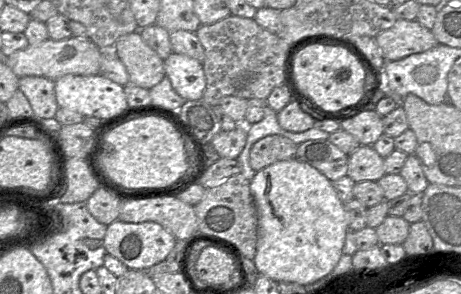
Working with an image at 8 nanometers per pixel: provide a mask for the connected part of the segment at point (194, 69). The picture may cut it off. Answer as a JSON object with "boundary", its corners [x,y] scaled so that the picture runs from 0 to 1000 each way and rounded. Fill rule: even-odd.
{"boundary":[[[375,177],[356,204],[356,224],[358,255],[395,333],[401,340],[438,337],[447,296],[438,207]]]}

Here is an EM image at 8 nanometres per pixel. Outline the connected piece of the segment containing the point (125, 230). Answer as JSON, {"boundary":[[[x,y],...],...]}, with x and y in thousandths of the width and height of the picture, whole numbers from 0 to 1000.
{"boundary":[[[252,748],[232,769],[226,806],[230,857],[284,918],[319,918],[360,881],[382,833],[382,810],[347,762],[330,752],[275,759]]]}

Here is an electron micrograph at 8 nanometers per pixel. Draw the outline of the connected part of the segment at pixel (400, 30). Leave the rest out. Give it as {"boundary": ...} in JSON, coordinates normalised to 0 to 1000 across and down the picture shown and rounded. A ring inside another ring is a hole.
{"boundary":[[[861,65],[852,88],[824,109],[813,136],[837,207],[922,177],[950,150],[935,99],[905,68],[879,65]]]}

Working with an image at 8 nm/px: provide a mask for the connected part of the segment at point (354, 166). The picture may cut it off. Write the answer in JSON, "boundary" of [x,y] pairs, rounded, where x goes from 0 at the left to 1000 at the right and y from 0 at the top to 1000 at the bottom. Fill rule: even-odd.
{"boundary":[[[781,493],[757,524],[753,599],[770,622],[818,616],[835,592],[833,537],[807,493]]]}

